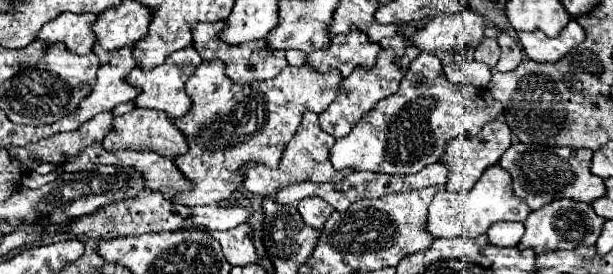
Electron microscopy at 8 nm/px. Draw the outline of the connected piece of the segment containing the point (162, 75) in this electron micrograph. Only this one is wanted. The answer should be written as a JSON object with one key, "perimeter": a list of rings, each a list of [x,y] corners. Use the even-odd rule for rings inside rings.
{"perimeter":[[[193,45],[189,47],[183,47],[175,53],[171,53],[163,65],[157,65],[155,69],[139,69],[135,67],[129,75],[127,75],[127,81],[139,89],[143,89],[143,93],[135,99],[135,105],[137,107],[151,107],[151,109],[161,109],[165,111],[169,117],[183,117],[183,113],[187,113],[187,109],[191,109],[191,99],[187,97],[185,93],[185,83],[187,83],[187,77],[197,69],[197,65],[201,63],[201,57],[199,53],[195,51]]]}

